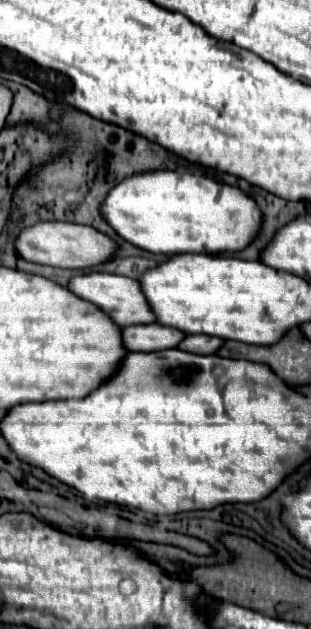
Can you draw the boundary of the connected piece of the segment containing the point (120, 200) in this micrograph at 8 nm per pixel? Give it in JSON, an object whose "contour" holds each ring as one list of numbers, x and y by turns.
{"contour":[[145,171,143,175,131,175,131,179,123,179,123,183,117,183,109,193,107,199,103,201,103,207,99,207,103,221,107,225,111,225,115,229,115,233,125,239,127,243,141,247,145,251,151,253,163,253,163,255,175,255,175,253,221,253,221,251,241,251,243,247,247,247,247,243,251,243,251,239,255,237,257,229,259,229,259,221,261,221,261,211,257,209,255,201,251,197,247,197,243,191,239,191,237,187,229,187,229,185,221,185,209,177,201,177,201,175,193,175,193,173,175,173,175,171]]}

